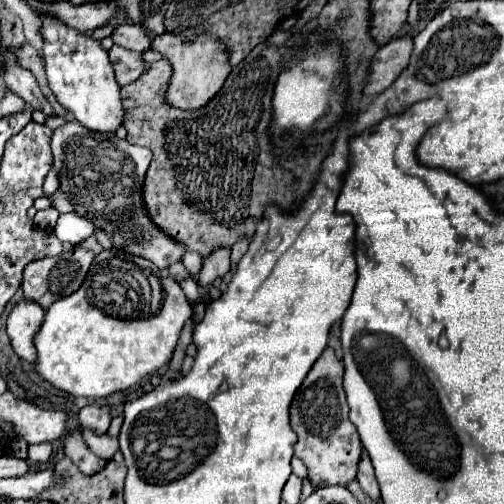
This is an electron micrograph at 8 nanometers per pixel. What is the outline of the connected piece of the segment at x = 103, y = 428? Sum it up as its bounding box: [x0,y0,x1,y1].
[77,404,111,434]

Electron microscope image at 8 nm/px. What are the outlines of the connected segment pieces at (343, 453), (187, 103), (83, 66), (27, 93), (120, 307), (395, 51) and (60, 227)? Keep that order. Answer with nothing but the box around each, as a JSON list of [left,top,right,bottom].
[[291,348,361,490],[151,34,231,110],[41,16,125,132],[1,50,53,114],[35,250,191,398],[365,36,413,96],[55,212,93,246]]

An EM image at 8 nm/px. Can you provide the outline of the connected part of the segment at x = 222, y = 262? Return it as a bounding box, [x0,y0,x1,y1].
[197,248,229,288]

